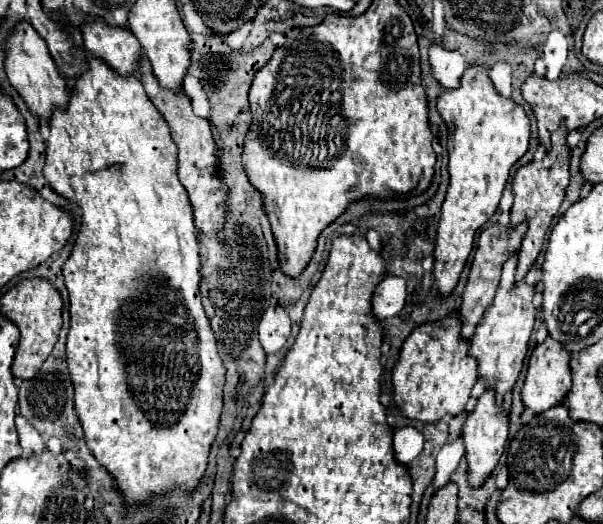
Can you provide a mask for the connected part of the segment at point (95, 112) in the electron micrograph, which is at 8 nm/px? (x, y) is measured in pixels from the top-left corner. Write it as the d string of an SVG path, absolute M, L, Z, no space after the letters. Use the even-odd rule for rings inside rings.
M84 50L88 70L82 72L78 78L72 80L72 92L66 108L56 108L50 116L50 138L46 144L46 162L44 162L44 176L50 186L62 194L64 198L72 200L82 208L82 226L76 236L74 248L66 264L62 266L64 282L70 294L70 330L66 342L66 358L68 370L74 384L74 404L76 414L82 422L84 436L88 448L94 452L96 460L114 476L118 488L122 490L124 498L130 504L138 504L152 494L164 494L174 488L194 490L198 480L206 470L206 460L210 446L218 432L218 420L222 410L222 394L224 394L224 366L218 356L216 338L210 328L210 320L202 306L200 296L200 256L198 256L198 238L196 226L192 216L192 204L188 204L188 194L178 180L176 172L176 144L168 136L168 124L164 116L154 108L148 100L144 86L140 84L136 74L122 76L110 64L88 54Z

